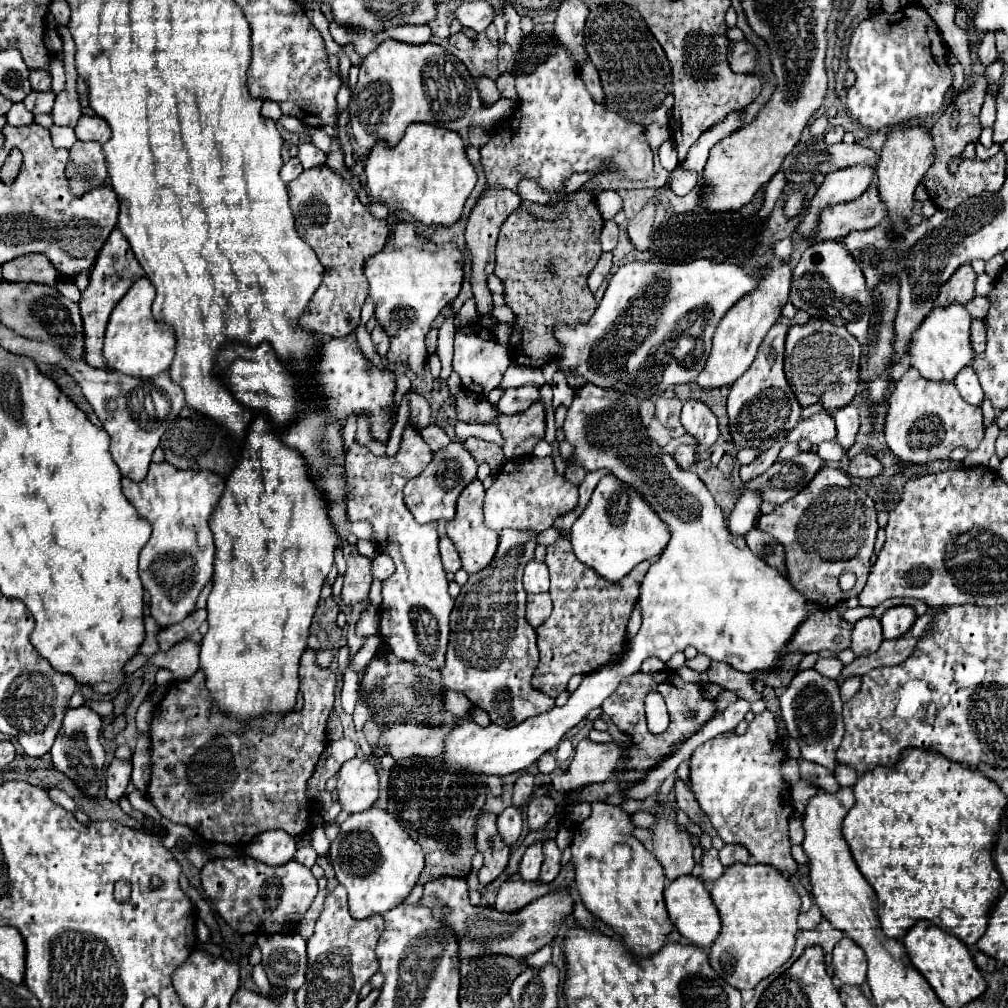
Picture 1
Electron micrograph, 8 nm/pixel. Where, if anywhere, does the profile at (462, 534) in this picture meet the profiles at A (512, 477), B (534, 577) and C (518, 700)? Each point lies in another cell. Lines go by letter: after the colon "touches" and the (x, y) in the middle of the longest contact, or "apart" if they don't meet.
A: touches (484, 522)
B: apart
C: touches (490, 560)

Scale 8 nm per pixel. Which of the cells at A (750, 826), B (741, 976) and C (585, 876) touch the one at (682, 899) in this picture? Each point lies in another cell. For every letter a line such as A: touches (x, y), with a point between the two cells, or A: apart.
A: apart
B: touches (719, 918)
C: touches (666, 908)

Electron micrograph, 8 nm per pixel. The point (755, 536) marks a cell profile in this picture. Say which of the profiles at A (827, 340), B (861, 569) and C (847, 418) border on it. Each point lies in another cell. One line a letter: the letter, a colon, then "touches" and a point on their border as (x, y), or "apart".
A: apart
B: touches (779, 542)
C: apart

